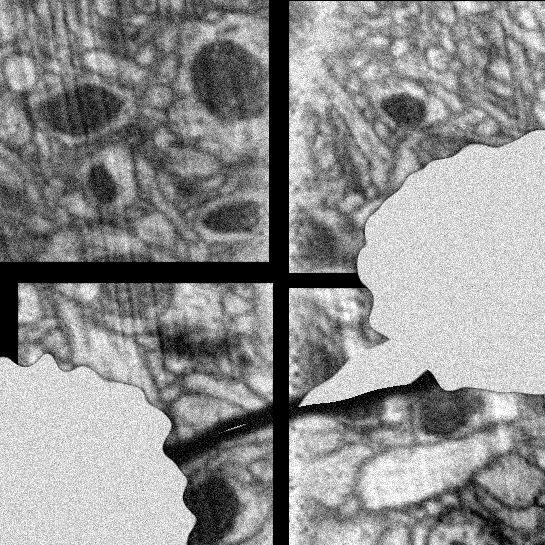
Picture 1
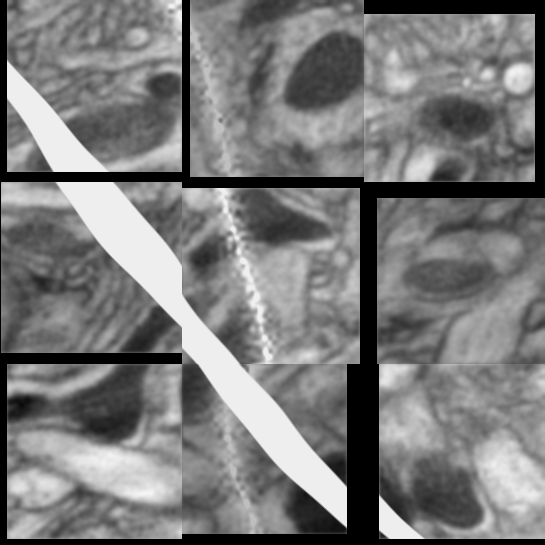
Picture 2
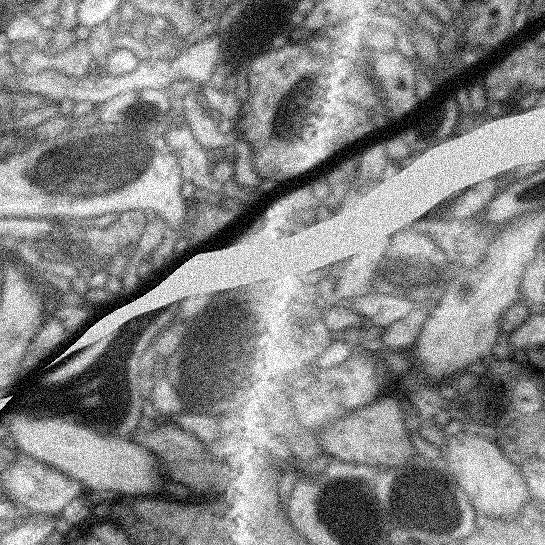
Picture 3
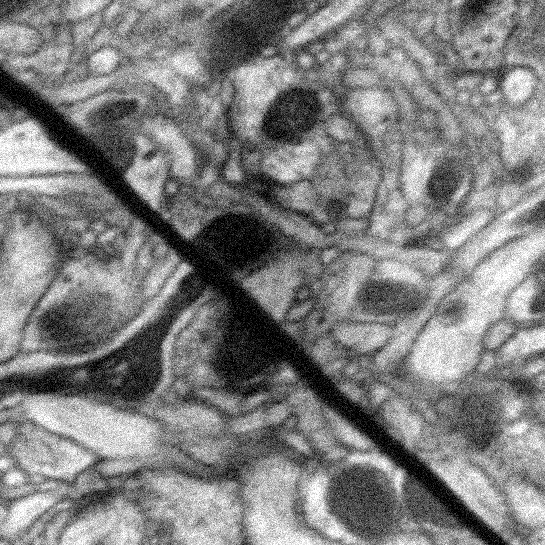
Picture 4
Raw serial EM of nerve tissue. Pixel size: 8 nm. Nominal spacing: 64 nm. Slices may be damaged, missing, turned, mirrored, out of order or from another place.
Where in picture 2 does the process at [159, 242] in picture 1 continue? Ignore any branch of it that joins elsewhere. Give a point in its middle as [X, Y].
[412, 232]

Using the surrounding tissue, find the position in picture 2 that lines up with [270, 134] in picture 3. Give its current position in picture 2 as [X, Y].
[289, 96]

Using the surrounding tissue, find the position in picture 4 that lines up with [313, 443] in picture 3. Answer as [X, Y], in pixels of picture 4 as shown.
[332, 436]

